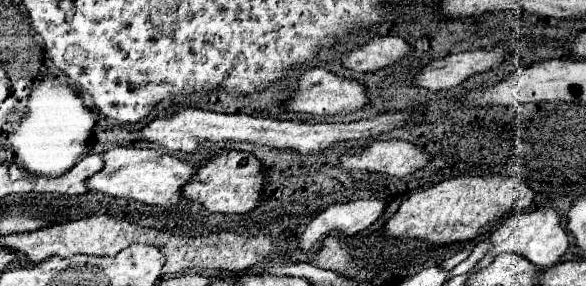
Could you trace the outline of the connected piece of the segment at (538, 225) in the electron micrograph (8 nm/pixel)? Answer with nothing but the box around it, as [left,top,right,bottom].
[485,208,569,268]

